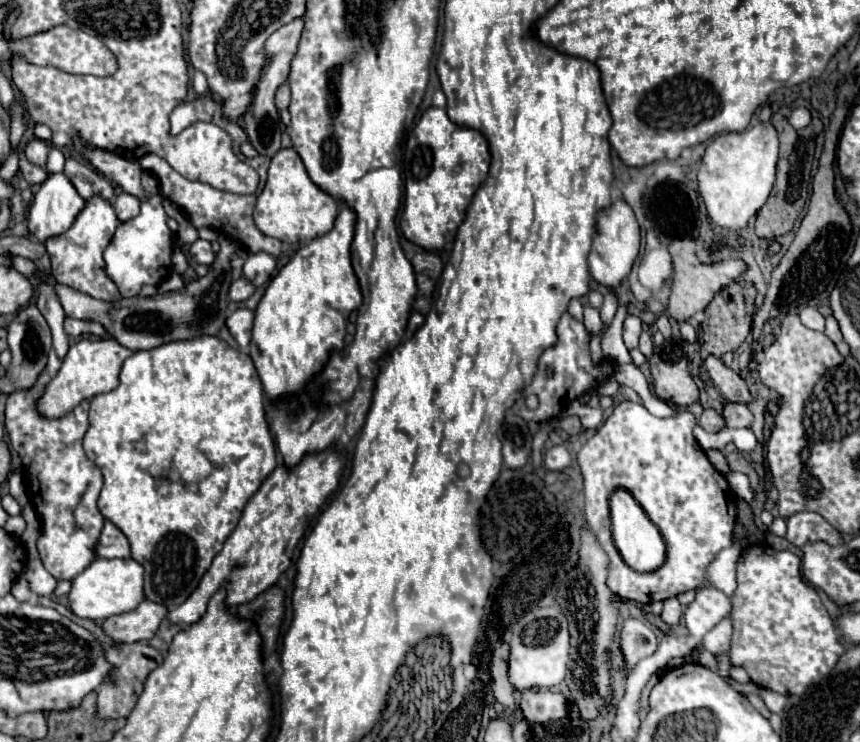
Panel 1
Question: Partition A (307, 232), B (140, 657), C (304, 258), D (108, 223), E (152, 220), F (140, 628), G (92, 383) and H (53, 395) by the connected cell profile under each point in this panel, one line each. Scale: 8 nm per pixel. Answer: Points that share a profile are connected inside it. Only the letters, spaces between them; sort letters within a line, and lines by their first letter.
A
B
C
D
E
F
G H

